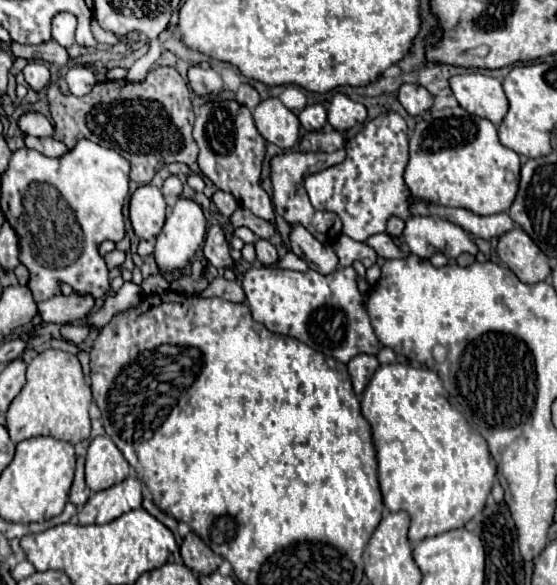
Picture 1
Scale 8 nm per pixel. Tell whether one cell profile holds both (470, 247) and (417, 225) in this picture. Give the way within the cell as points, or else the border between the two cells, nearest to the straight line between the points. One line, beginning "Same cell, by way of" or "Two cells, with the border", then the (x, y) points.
Same cell, by way of (440, 229)

